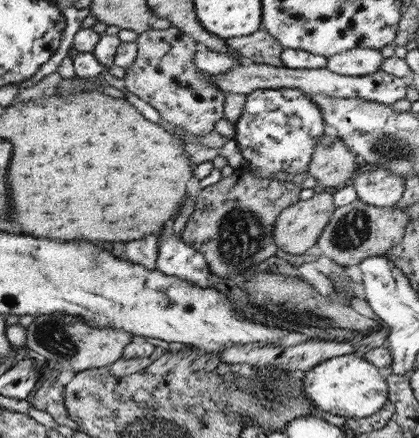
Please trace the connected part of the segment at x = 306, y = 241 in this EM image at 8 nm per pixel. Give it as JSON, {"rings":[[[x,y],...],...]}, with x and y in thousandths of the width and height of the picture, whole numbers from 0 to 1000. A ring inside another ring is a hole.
{"rings":[[[766,434],[733,457],[675,475],[652,521],[659,562],[687,580],[726,580],[754,557],[797,477],[792,445]]]}

